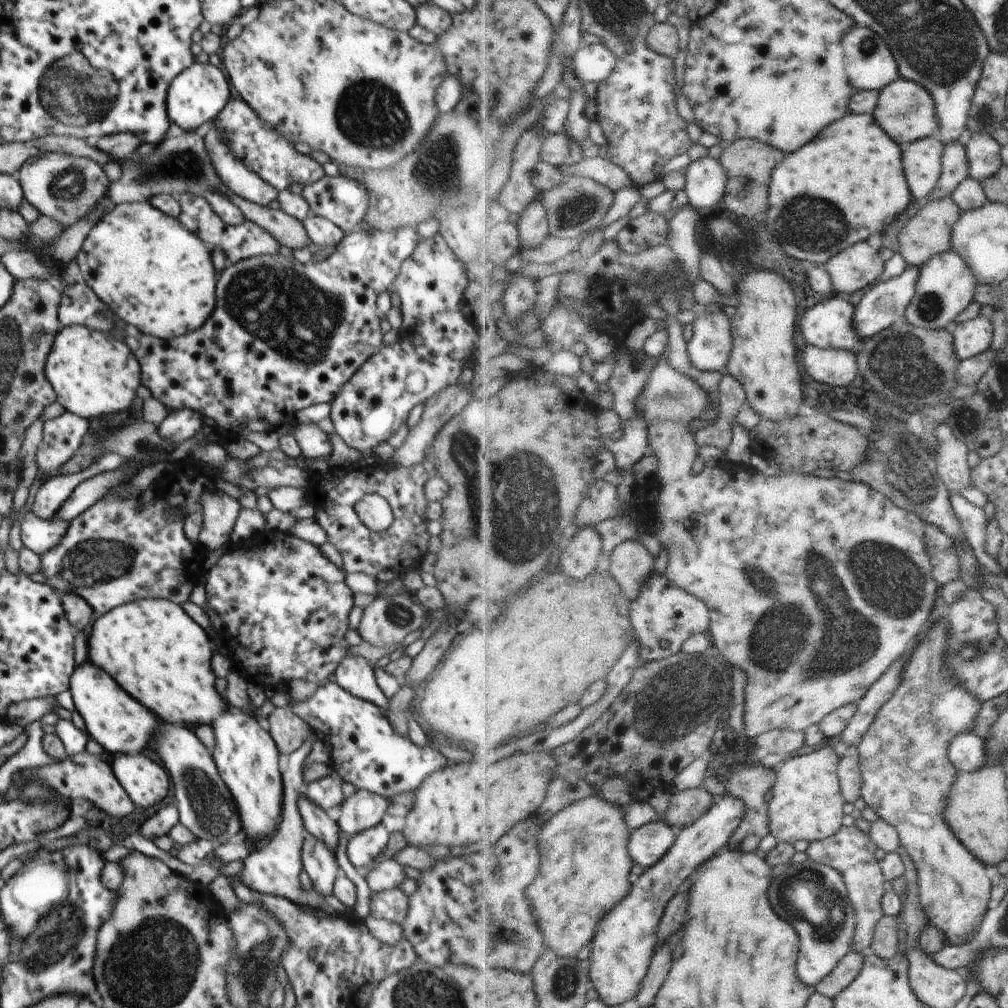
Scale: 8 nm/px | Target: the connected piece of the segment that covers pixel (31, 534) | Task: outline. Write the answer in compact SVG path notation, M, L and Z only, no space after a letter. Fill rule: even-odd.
M26 512L20 522L20 536L24 547L38 556L44 556L50 548L60 544L60 540L68 532L68 526L68 520L59 520L54 526L43 526L39 518L34 516L34 512Z

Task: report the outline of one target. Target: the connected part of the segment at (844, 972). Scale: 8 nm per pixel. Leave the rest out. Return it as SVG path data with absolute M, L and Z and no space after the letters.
M850 952L838 965L838 968L817 986L817 992L821 992L830 998L838 998L845 988L848 988L864 970L867 955Z

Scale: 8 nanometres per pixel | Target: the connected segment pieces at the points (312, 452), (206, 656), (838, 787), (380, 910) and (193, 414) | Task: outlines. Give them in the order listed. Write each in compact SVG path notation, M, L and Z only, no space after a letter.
M296 424L292 434L306 458L327 459L332 453L330 437L318 424Z
M166 599L132 601L96 616L87 633L88 660L108 672L134 700L156 712L159 721L192 728L200 724L211 726L228 710L228 702L218 694L215 686L217 677L211 666L214 645L206 631L182 610L182 605Z
M834 742L806 755L786 758L779 766L774 798L770 802L772 835L792 844L798 844L800 840L813 843L832 838L842 830L846 816L844 806L848 803L840 776L842 759Z
M400 887L373 893L370 900L370 916L402 924L408 912L408 895Z
M174 409L158 426L158 436L179 445L201 430L204 426L202 418L204 415L198 410Z

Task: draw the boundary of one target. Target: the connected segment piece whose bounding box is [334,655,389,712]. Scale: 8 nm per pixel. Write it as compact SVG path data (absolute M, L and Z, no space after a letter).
M345 656L336 668L336 684L348 694L373 702L388 712L388 699L376 682L373 665L364 657Z

